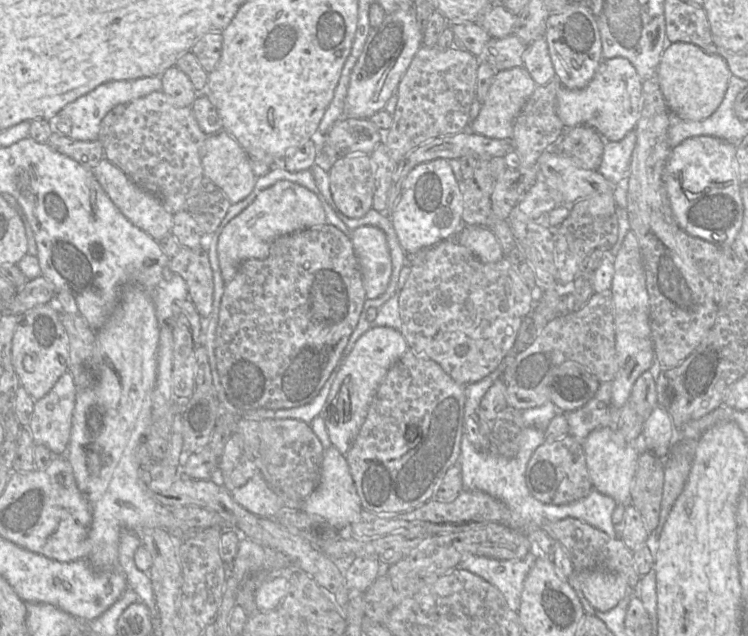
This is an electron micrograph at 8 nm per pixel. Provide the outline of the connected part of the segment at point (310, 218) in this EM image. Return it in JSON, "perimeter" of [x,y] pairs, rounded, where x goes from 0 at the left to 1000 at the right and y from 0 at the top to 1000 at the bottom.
{"perimeter":[[[374,283],[349,300],[330,327],[299,357],[291,376],[290,396],[301,450],[310,442],[321,417],[328,409],[356,407],[360,401],[362,384],[369,374],[433,352],[437,352],[437,343],[426,311],[406,292],[384,283]]]}

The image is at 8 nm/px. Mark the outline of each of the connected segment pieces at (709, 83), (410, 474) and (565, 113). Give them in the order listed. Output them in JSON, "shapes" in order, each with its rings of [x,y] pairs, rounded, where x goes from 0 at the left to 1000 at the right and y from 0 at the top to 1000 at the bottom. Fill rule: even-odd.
{"shapes":[[[[889,58],[889,77],[878,107],[877,121],[894,175],[908,187],[914,190],[939,190],[949,184],[963,167],[977,118],[979,115],[971,96],[960,85],[945,85],[939,75],[926,68],[897,68]]],[[[549,549],[521,577],[461,715],[484,800],[504,808],[536,807],[580,785],[598,739],[614,725],[622,631],[622,605],[608,601],[586,571],[559,560]],[[547,670],[559,675],[559,686],[553,693],[543,689]]],[[[833,90],[806,93],[785,135],[779,140],[759,140],[754,135],[745,146],[745,179],[757,201],[787,198],[810,222],[829,222],[849,204],[858,168],[858,129],[846,101]]]]}

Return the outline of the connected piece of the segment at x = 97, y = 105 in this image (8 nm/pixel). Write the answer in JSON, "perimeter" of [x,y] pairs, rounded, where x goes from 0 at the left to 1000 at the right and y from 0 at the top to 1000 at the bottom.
{"perimeter":[[[201,119],[194,123],[138,131],[119,146],[90,164],[75,182],[64,189],[68,208],[79,208],[76,201],[78,189],[82,184],[90,184],[96,192],[96,203],[91,215],[104,222],[130,220],[136,187],[148,171],[159,164],[172,164],[182,156],[215,143],[215,140],[215,119]]]}

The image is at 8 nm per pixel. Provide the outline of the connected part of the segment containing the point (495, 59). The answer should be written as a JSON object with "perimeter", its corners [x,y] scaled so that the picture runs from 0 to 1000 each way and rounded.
{"perimeter":[[[689,55],[670,61],[656,60],[639,93],[660,105],[663,112],[698,105],[699,83],[705,72]]]}

